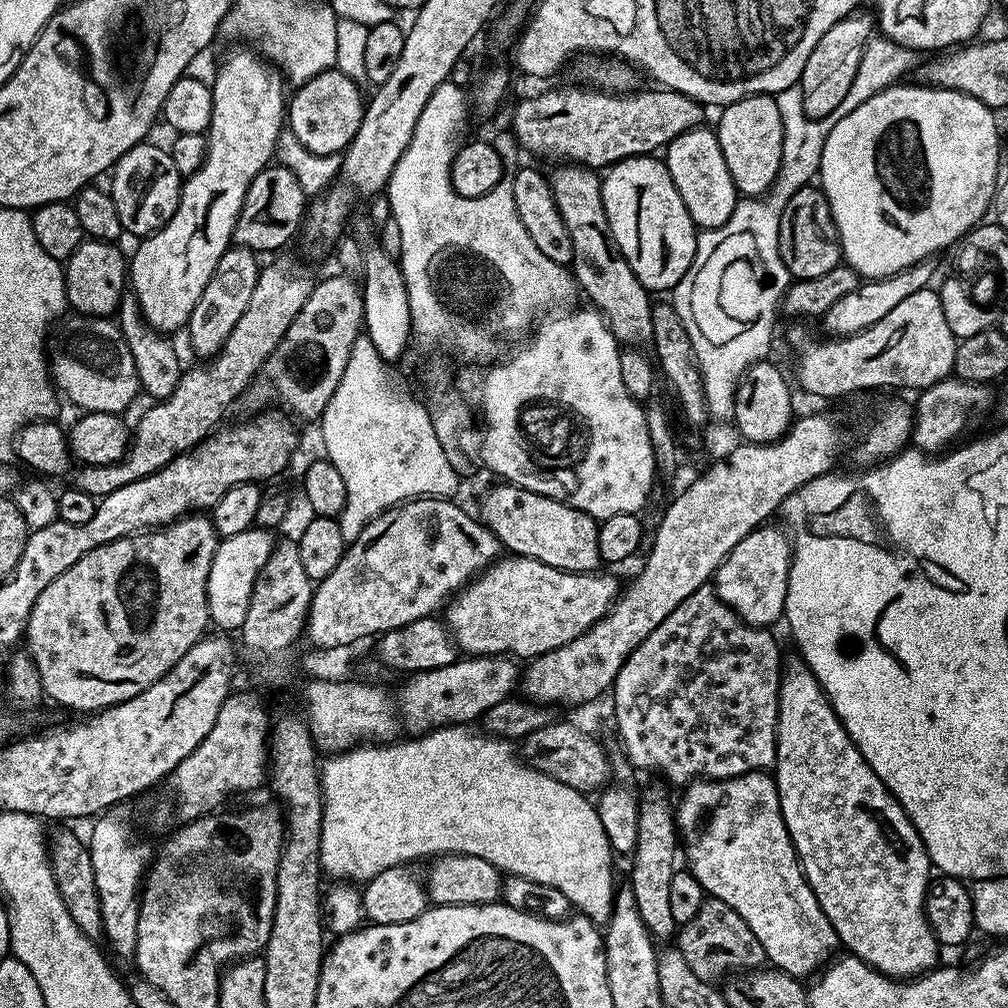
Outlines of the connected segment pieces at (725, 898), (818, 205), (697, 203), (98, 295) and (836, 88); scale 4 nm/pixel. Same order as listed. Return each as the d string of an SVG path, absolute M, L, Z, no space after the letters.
M767 771L742 774L729 780L706 780L701 778L687 785L681 792L684 793L681 794L680 801L675 801L674 804L674 819L683 855L684 852L688 855L687 871L692 872L694 878L698 878L698 882L704 887L705 893L711 899L726 902L726 906L733 908L746 922L746 926L750 926L750 930L754 930L754 938L758 938L769 965L775 966L779 971L784 972L788 976L805 978L804 976L809 975L808 977L811 977L833 955L833 953L831 954L832 947L837 947L838 941L830 918L826 918L826 914L822 910L814 890L810 887L808 879L804 877L804 872L800 869L800 859L796 857L796 847L786 830L786 822L782 818L782 806L780 805L780 795L776 789L775 779Z
M819 187L800 188L790 194L790 202L786 202L780 215L778 250L793 280L822 278L822 274L830 274L830 270L841 267L840 235L830 214L828 200Z
M708 126L687 128L678 138L674 138L666 146L666 163L670 170L670 178L682 194L682 202L686 202L686 210L696 223L697 229L707 230L720 228L734 214L738 203L738 193L734 186L734 178L730 178L730 170L726 166L726 158L722 158L722 146L718 142L715 131Z
M86 238L78 246L78 250L74 250L74 254L63 265L68 308L73 313L81 316L102 316L108 318L119 309L120 298L125 295L126 285L130 280L130 264L126 259L126 252L124 256L123 250L119 248L120 246L116 242Z
M853 14L840 19L818 40L818 45L810 52L798 87L803 94L803 110L808 117L816 119L835 113L850 85L854 82L858 66L864 57L864 47L873 35L874 22L870 15Z

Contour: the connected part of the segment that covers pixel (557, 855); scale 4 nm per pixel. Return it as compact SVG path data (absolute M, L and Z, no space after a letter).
M449 724L443 728L433 728L431 732L426 732L420 735L417 735L415 738L404 738L408 740L403 740L403 738L397 739L395 742L384 742L384 743L376 743L376 742L368 742L363 746L357 746L355 748L350 748L346 752L337 752L335 754L329 755L327 757L328 760L323 761L322 771L320 773L320 786L324 793L324 817L322 818L322 838L320 839L320 870L321 873L325 877L333 876L333 881L336 882L357 882L356 880L360 880L359 882L367 882L369 880L373 880L374 877L377 876L379 872L382 870L386 870L387 868L398 868L401 867L405 862L412 862L408 860L420 860L423 856L428 856L427 858L435 857L437 854L447 854L449 852L465 852L466 854L474 854L478 858L486 858L486 862L490 862L491 864L496 865L497 868L500 869L501 873L511 874L514 876L521 876L522 878L526 878L527 880L543 880L544 883L549 884L550 886L554 886L554 890L562 890L568 901L572 903L575 908L575 911L579 913L579 915L587 916L589 918L594 918L595 923L600 926L607 925L608 919L612 916L612 910L614 907L614 897L618 891L618 883L616 884L616 880L612 877L612 859L614 859L614 853L612 851L612 847L610 846L610 842L606 838L606 830L602 830L602 822L598 818L598 814L596 813L595 803L585 793L579 792L578 790L574 790L570 786L566 786L562 782L558 782L554 778L550 778L546 774L542 774L536 768L530 767L528 763L526 763L521 757L518 755L517 749L516 752L511 743L503 738L497 738L494 736L490 736L485 734L483 731L477 730L472 726L465 726L463 724Z

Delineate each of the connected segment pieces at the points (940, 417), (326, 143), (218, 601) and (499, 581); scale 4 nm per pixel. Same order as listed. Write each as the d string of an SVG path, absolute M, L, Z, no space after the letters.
M949 378L923 389L919 393L920 401L915 401L914 404L911 447L924 454L939 453L939 448L947 440L962 435L975 420L980 420L987 414L991 404L993 407L994 396L988 390L990 388L987 383L971 384L957 378Z
M329 70L310 78L293 92L296 93L291 93L286 108L286 124L298 142L314 156L343 153L364 117L366 100L360 97L361 85L342 72Z
M250 527L233 531L219 541L214 550L214 560L210 562L210 574L206 578L206 602L208 619L217 629L225 633L235 633L246 622L246 610L250 608L250 594L254 582L266 566L274 547L273 533L266 528Z
M504 554L453 595L443 609L442 620L453 644L468 656L541 656L558 646L566 646L566 642L581 636L591 624L597 624L608 613L618 595L618 587L614 577L600 575L563 572L560 568L546 566L534 558Z

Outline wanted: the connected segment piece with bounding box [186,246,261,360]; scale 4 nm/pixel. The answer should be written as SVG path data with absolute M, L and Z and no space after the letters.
M239 246L228 248L226 254L218 258L218 266L214 268L214 273L211 274L210 281L207 282L206 289L203 290L198 305L194 306L186 325L190 344L195 354L202 357L199 359L210 360L217 355L246 310L260 274L261 267L256 260L258 260L257 253L251 248Z

